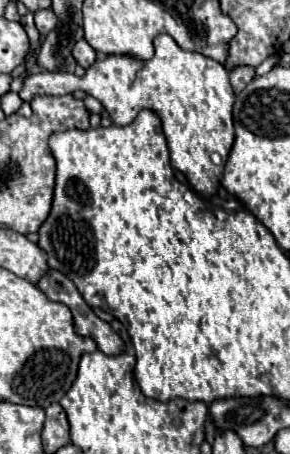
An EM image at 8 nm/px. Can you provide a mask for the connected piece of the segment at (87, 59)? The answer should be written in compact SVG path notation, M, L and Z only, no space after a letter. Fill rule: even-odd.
M79 40L79 42L75 44L75 48L73 48L73 56L75 56L75 60L77 60L85 70L97 60L95 50L93 50L85 40Z

